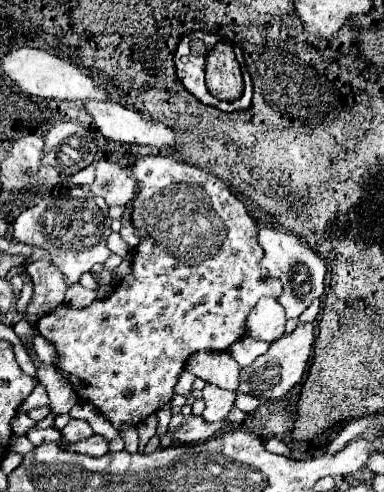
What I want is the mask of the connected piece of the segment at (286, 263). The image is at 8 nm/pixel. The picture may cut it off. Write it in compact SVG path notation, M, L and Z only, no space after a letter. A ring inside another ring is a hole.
M260 224L258 240L260 240L260 246L264 248L264 258L262 258L260 266L266 268L272 278L280 280L282 288L284 288L278 302L286 308L288 318L298 318L312 304L312 300L316 300L316 298L320 298L324 294L324 276L326 276L324 262L318 258L316 252L312 252L292 232L274 230L274 228L266 226L266 224Z

